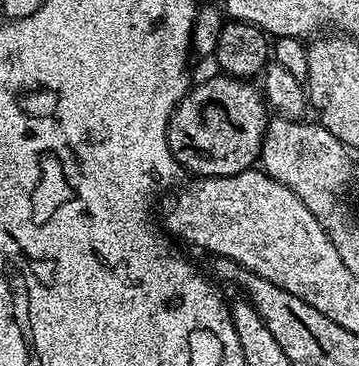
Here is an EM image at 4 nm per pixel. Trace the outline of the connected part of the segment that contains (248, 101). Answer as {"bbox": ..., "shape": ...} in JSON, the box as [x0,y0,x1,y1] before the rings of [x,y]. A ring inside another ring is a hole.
{"bbox":[168,74,270,178],"shape":[[[215,74],[200,85],[189,87],[188,95],[180,99],[180,104],[172,111],[168,123],[168,145],[174,154],[177,165],[196,178],[206,176],[233,176],[253,167],[260,159],[260,147],[268,129],[270,109],[255,83],[238,76]]]}

